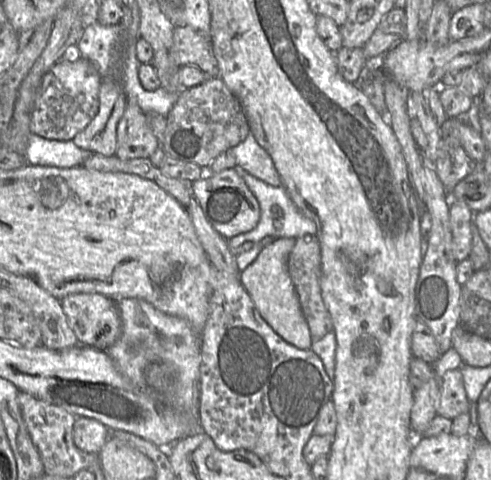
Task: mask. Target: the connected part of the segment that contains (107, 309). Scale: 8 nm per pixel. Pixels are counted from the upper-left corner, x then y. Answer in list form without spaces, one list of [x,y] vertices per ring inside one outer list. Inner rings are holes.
[[[76,293],[61,300],[78,344],[94,346],[104,331],[115,332],[111,346],[120,338],[122,323],[116,300],[98,293]]]

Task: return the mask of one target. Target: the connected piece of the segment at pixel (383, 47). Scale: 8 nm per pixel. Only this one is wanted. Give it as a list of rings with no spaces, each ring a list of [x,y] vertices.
[[[393,7],[378,24],[370,39],[364,44],[366,58],[382,57],[405,37],[406,13],[401,7]]]

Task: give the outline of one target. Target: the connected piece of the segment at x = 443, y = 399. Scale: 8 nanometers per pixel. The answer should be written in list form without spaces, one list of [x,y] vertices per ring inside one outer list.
[[[460,369],[448,370],[439,378],[437,415],[453,420],[460,414],[468,413],[470,407]]]

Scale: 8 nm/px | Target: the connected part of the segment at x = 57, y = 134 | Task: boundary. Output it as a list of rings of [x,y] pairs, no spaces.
[[[61,59],[42,79],[31,114],[31,133],[50,140],[72,140],[96,116],[101,83],[101,75],[89,60]]]

